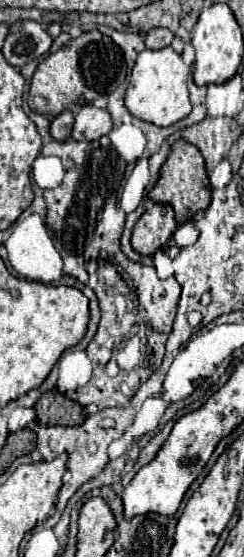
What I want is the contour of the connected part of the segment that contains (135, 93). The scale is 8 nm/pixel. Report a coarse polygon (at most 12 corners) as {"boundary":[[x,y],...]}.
{"boundary":[[172,47],[140,51],[134,117],[168,127],[192,111],[190,67]]}

